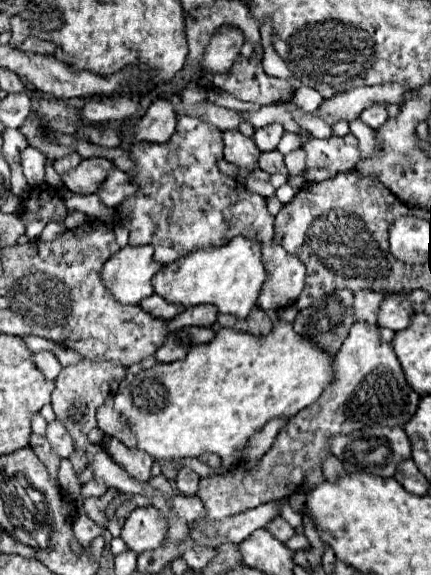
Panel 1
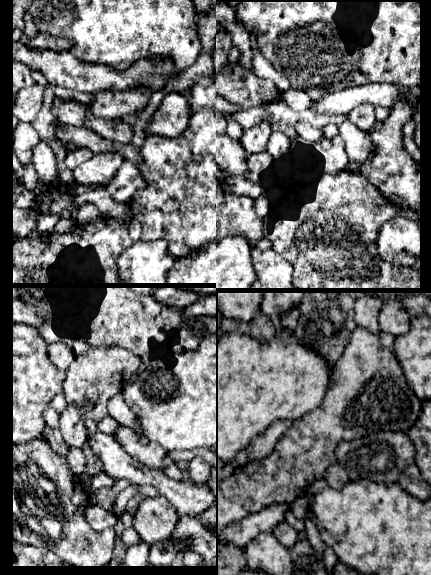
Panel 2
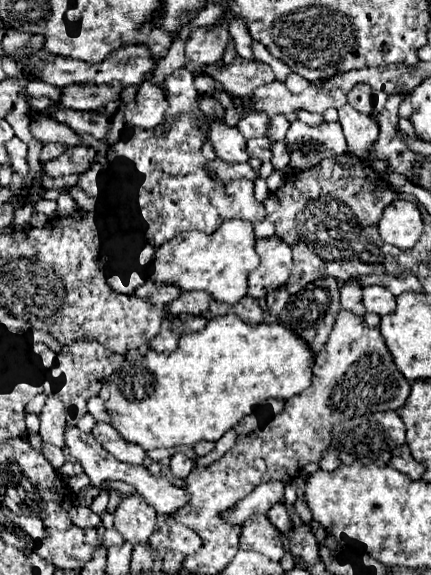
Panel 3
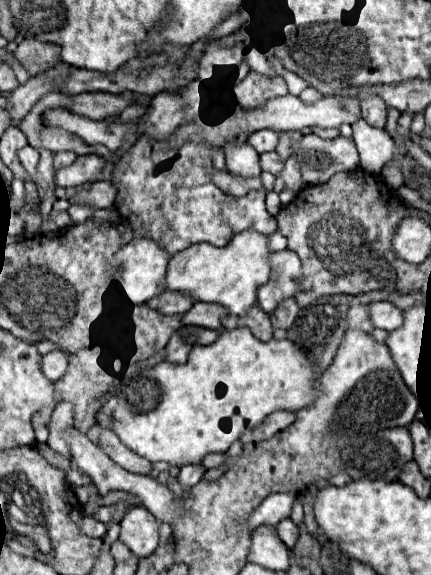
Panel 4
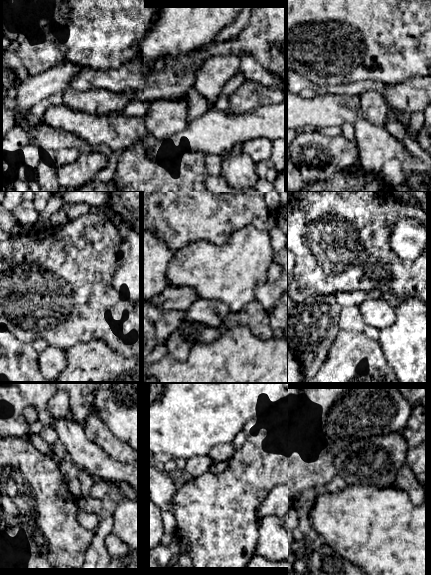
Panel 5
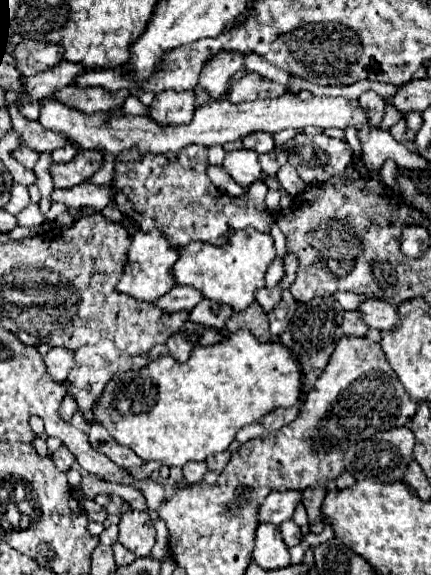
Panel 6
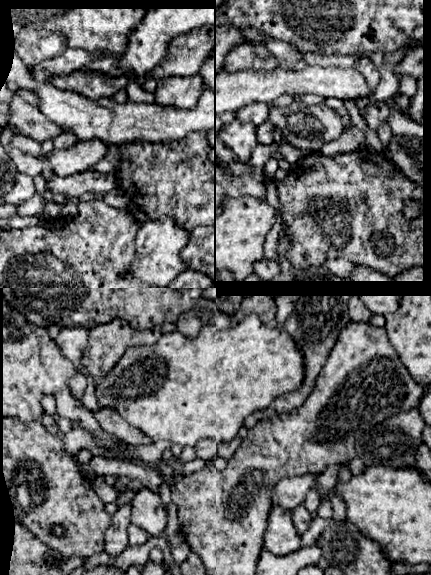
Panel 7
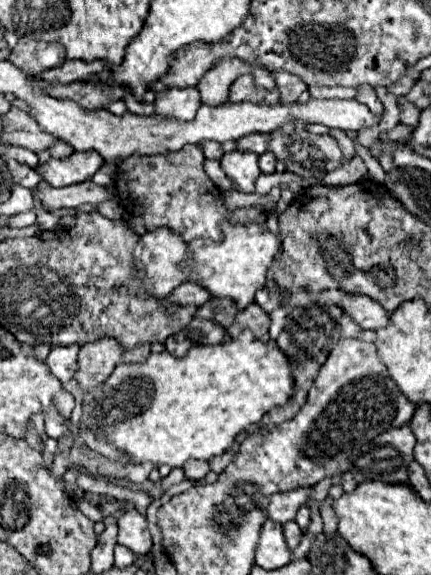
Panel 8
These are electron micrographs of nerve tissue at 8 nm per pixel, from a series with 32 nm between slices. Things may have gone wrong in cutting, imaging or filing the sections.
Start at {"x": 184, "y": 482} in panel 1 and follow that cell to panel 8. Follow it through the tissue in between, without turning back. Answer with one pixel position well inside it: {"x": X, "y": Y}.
{"x": 196, "y": 469}

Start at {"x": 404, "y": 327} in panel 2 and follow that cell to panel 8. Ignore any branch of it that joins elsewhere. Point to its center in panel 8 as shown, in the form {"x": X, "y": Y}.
{"x": 369, "y": 315}

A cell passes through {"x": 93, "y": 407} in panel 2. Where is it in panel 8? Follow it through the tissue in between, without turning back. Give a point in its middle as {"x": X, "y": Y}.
{"x": 97, "y": 360}

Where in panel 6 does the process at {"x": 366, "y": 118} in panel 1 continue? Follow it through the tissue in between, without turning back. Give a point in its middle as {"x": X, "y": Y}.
{"x": 374, "y": 105}

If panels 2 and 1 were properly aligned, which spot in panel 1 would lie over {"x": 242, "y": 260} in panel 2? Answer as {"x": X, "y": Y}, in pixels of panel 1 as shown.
{"x": 254, "y": 258}

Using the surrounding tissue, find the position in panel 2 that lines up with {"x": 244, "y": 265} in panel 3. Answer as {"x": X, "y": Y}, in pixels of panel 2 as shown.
{"x": 243, "y": 280}

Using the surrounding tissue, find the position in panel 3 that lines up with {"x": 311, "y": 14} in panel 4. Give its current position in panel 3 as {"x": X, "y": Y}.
{"x": 296, "y": 0}

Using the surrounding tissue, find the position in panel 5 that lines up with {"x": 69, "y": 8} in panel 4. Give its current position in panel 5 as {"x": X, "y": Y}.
{"x": 72, "y": 7}

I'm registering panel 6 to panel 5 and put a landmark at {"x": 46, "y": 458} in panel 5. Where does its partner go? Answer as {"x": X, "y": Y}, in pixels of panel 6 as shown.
{"x": 53, "y": 466}

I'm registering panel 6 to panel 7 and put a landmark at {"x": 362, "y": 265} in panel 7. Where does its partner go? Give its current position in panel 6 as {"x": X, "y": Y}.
{"x": 363, "y": 296}

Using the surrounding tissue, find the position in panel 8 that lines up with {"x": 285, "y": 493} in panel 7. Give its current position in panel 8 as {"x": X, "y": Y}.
{"x": 275, "y": 508}

